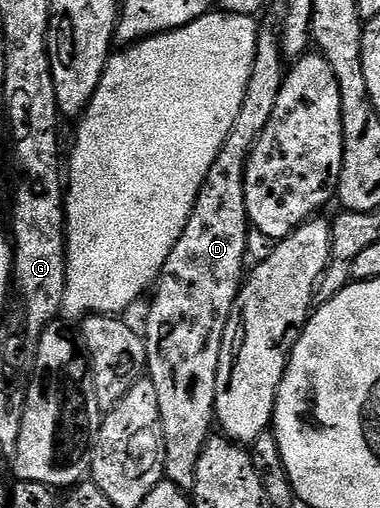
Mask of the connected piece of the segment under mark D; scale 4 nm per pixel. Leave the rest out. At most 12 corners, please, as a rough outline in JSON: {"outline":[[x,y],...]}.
{"outline":[[259,30],[241,111],[153,286],[166,480],[194,490],[248,264],[247,160],[281,95]]}

